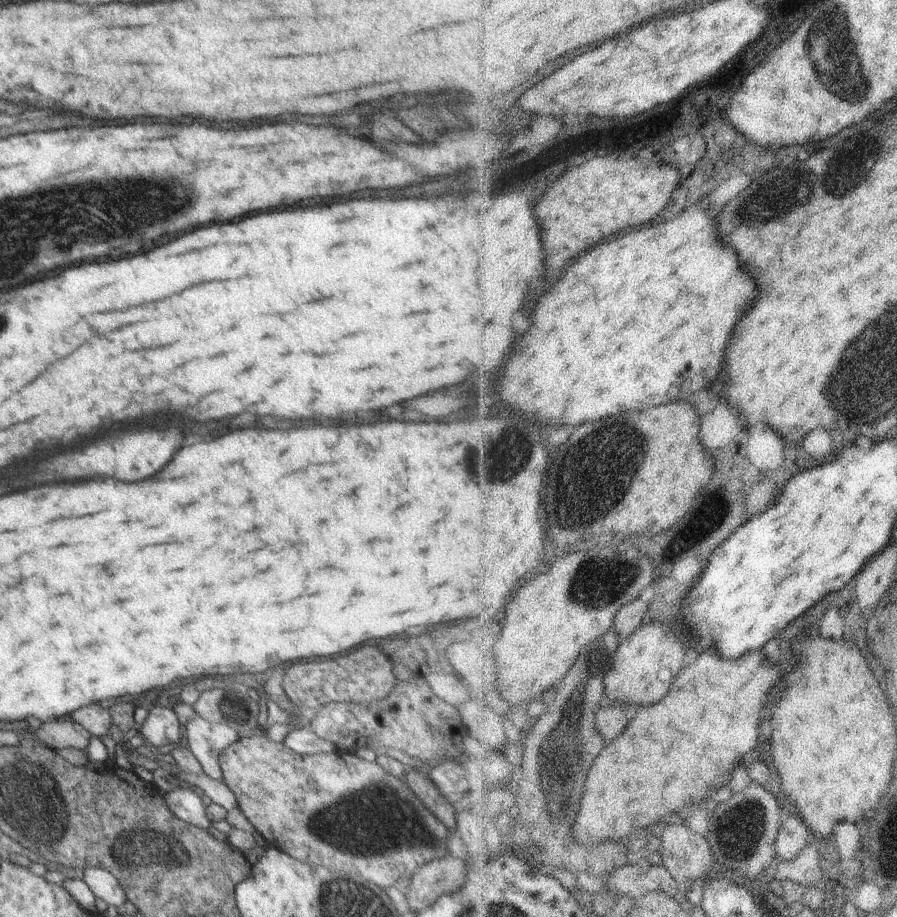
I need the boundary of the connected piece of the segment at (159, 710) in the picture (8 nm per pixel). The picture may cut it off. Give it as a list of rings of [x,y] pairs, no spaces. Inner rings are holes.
[[[150,704],[149,715],[138,727],[145,742],[154,746],[158,752],[176,747],[181,740],[180,722],[170,704]]]

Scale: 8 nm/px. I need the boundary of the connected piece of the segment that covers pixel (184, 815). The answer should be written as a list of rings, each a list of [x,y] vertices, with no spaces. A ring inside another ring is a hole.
[[[177,787],[166,793],[165,801],[169,809],[180,819],[208,830],[213,824],[207,817],[202,798],[190,788]]]

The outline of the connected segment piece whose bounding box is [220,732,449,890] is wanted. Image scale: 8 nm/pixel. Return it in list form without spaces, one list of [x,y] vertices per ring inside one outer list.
[[[256,732],[241,734],[236,743],[226,746],[220,760],[223,781],[235,794],[237,805],[248,822],[258,828],[269,846],[276,846],[285,853],[292,854],[292,858],[300,858],[308,864],[322,864],[324,868],[332,868],[340,876],[345,872],[343,875],[348,880],[355,882],[355,877],[360,877],[387,890],[390,885],[403,885],[424,864],[449,854],[447,850],[434,850],[430,846],[406,848],[426,836],[434,844],[442,842],[446,840],[448,830],[436,820],[436,816],[424,806],[407,783],[385,771],[376,761],[366,761],[339,750],[330,754],[300,756],[288,750],[284,743],[272,742]]]

